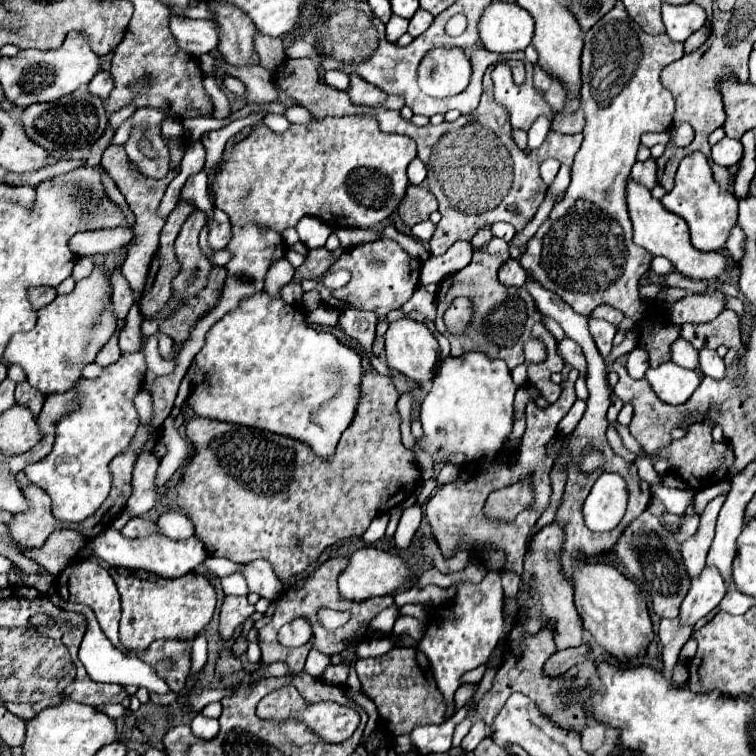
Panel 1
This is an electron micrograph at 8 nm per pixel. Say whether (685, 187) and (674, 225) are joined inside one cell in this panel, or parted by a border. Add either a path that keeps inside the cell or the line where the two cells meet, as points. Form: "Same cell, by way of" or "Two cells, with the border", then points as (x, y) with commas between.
Two cells, with the border (660, 199), (666, 210), (681, 216), (686, 221), (689, 228), (690, 242), (696, 250), (707, 253), (724, 252)

